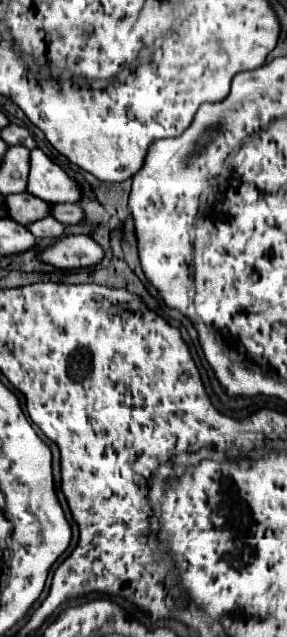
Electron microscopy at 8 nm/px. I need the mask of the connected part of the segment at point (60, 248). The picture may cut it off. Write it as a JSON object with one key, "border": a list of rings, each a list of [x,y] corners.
{"border":[[[68,235],[44,249],[40,259],[58,269],[86,269],[102,263],[104,249],[88,235]]]}

